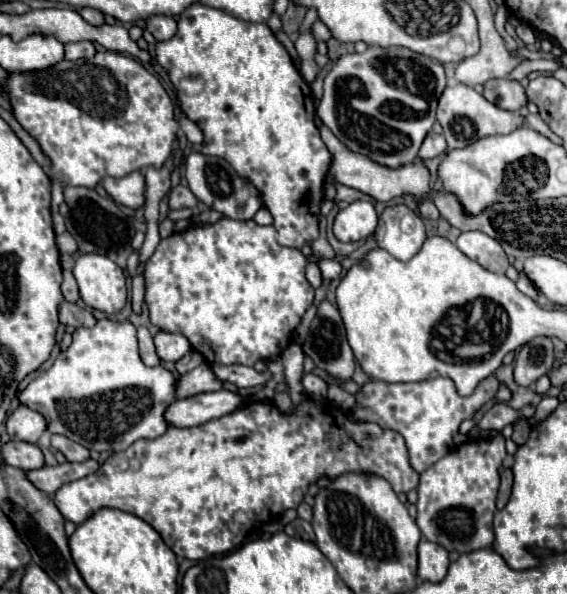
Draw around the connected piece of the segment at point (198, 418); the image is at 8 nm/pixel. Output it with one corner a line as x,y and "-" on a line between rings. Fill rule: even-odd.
221,389
213,393
193,395
193,399
177,399
167,407
165,419
175,427
197,427
211,419
229,415
243,405
243,397
239,393

